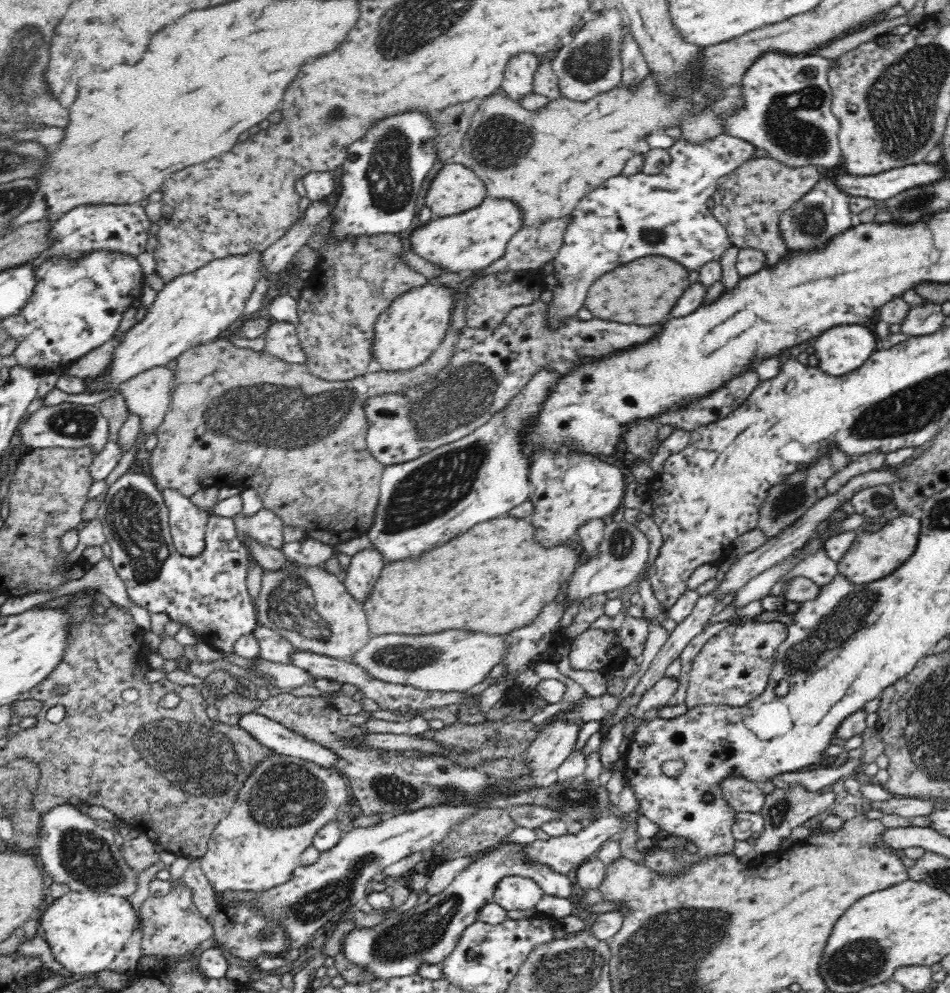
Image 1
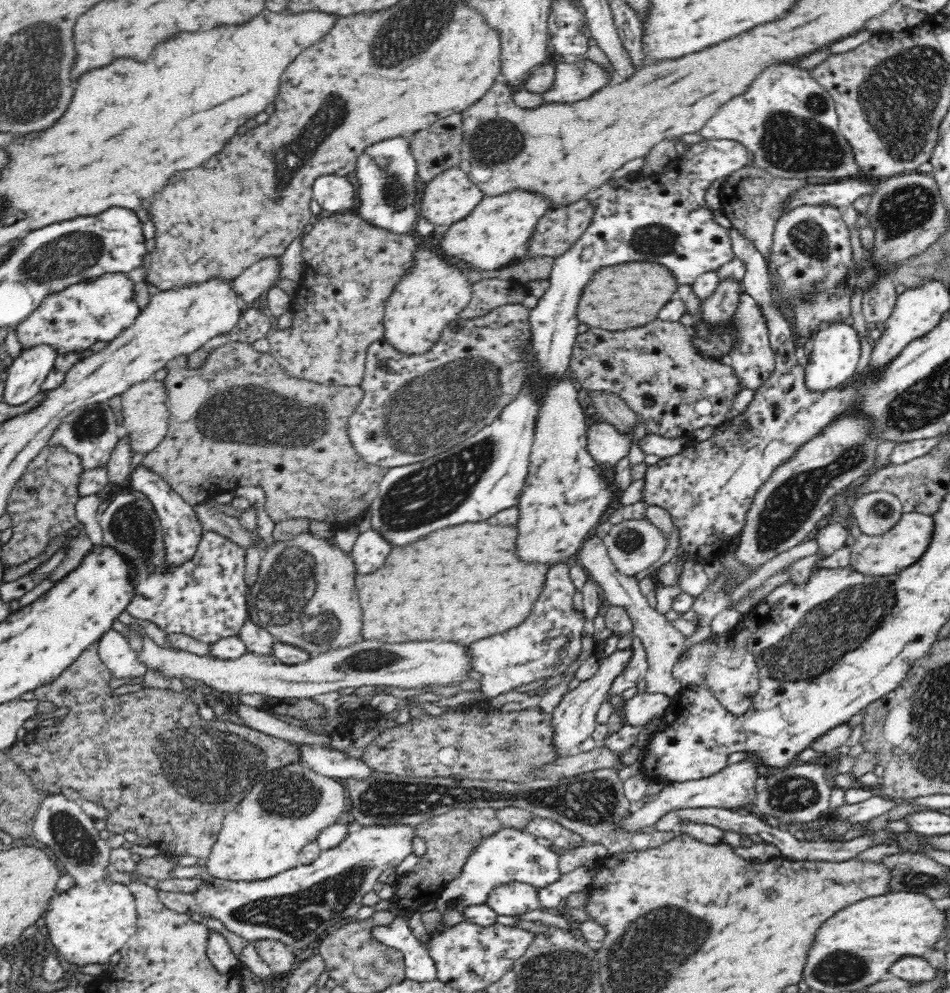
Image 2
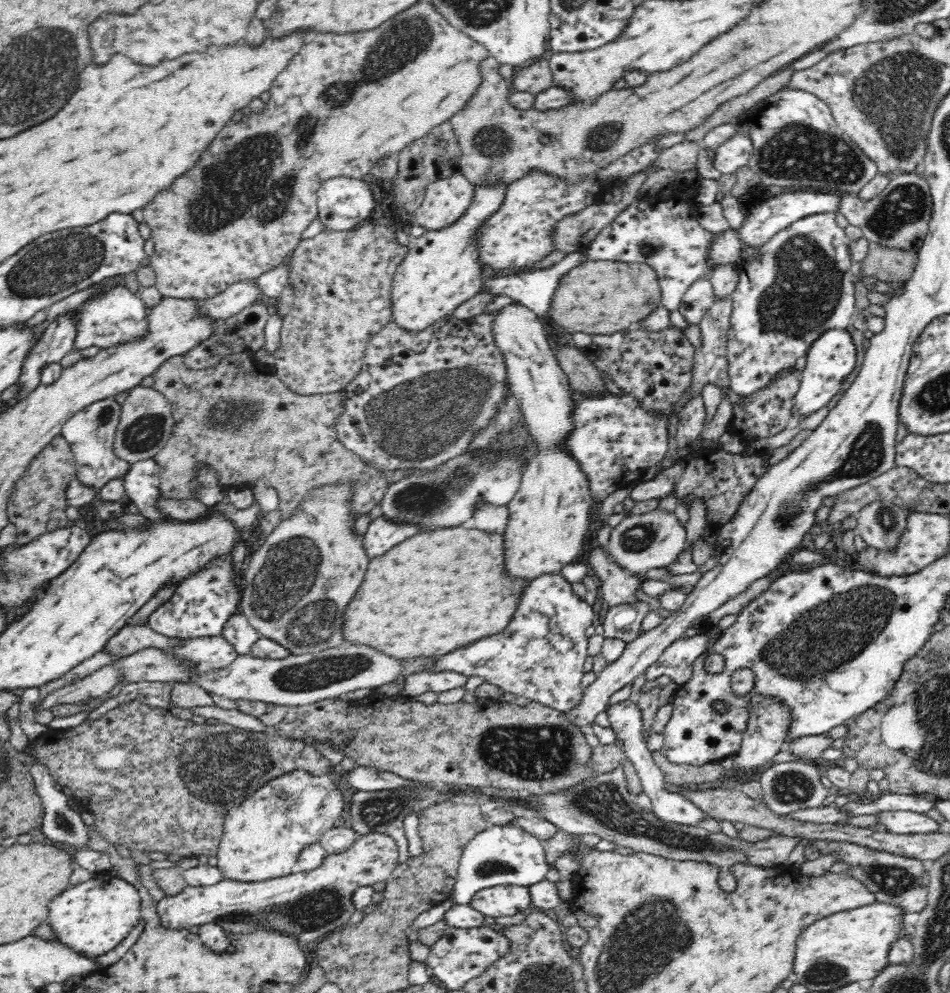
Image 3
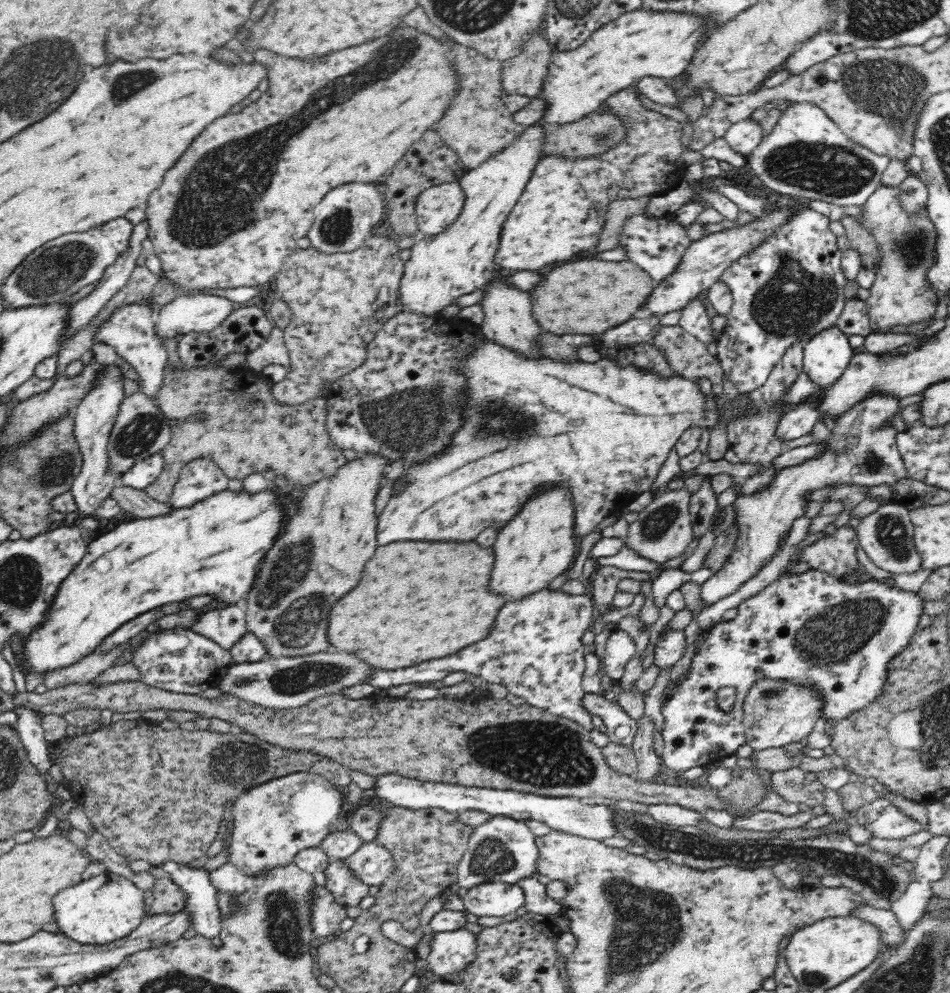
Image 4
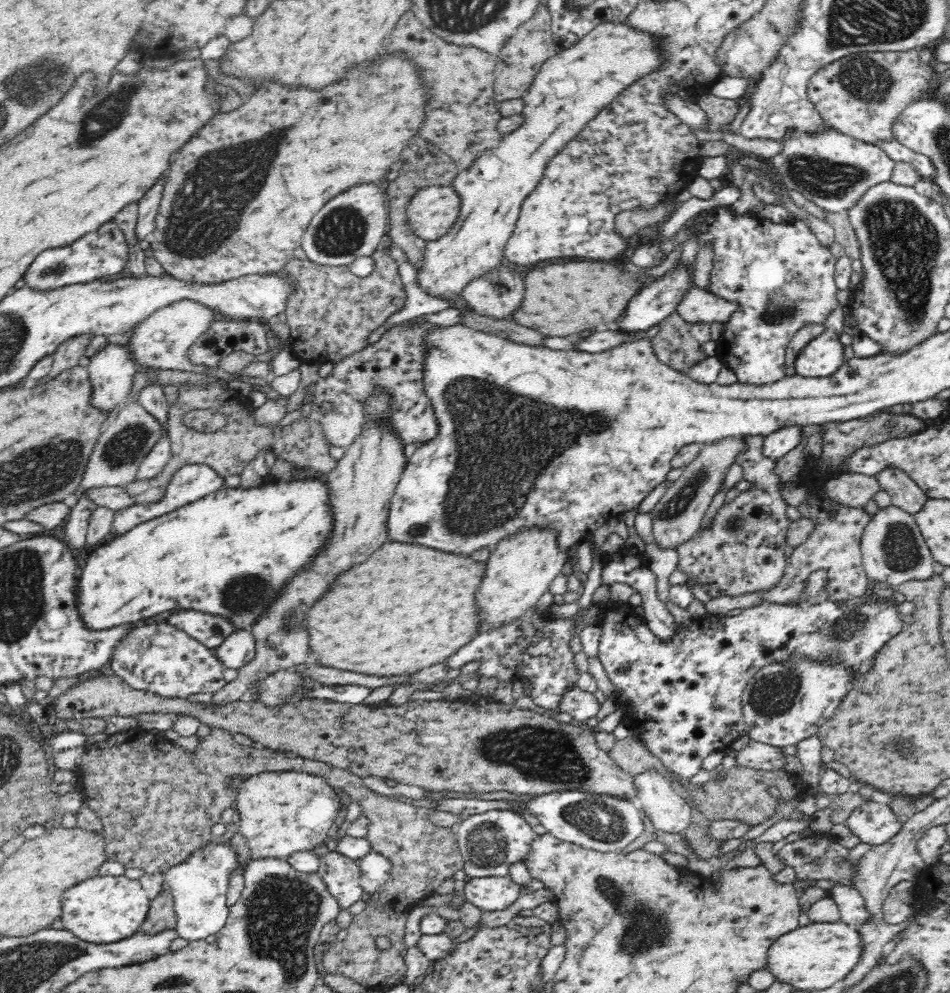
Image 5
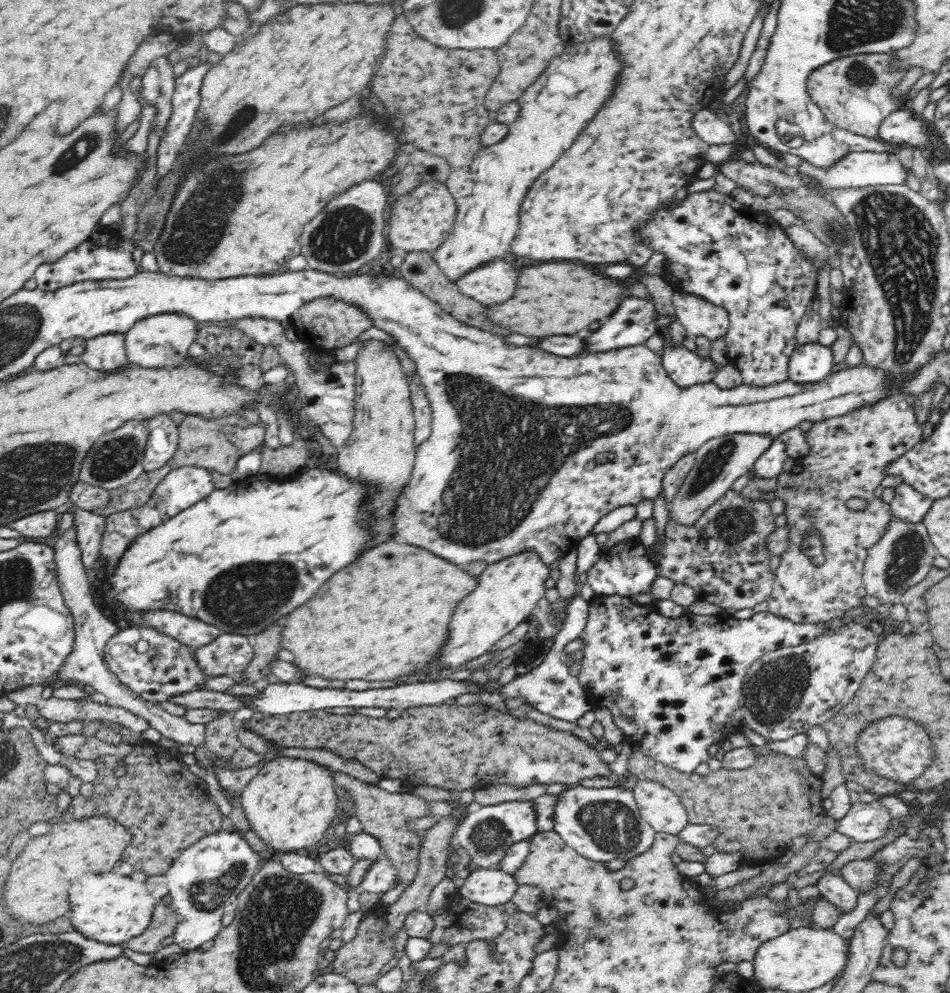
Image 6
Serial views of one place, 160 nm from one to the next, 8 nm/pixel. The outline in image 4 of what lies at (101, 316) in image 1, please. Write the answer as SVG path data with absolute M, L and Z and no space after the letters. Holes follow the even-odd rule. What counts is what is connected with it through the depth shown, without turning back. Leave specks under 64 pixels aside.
M144 303L123 304L106 322L103 322L100 334L96 334L96 341L112 346L118 356L125 358L138 374L142 393L150 400L156 401L158 391L164 384L168 354L154 331L153 315L154 309L146 307Z

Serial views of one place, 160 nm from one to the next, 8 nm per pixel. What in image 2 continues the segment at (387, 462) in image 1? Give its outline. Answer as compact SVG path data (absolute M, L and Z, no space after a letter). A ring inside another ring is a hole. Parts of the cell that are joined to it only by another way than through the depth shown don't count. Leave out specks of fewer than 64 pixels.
M520 303L504 304L490 310L488 314L484 314L478 318L462 319L460 316L449 322L448 325L442 329L441 338L434 342L426 352L422 354L404 354L396 350L388 341L386 337L376 340L370 344L365 358L365 375L362 379L360 387L362 387L362 400L358 402L356 410L350 414L348 422L346 422L346 433L350 437L350 443L360 457L368 464L377 467L386 467L391 469L397 466L412 465L417 462L428 460L429 458L436 457L437 454L450 450L455 445L460 445L467 438L474 436L477 432L483 429L483 426L488 426L494 419L502 414L502 409L517 397L517 394L522 389L524 384L524 368L528 366L524 355L518 351L520 344L526 344L531 340L531 330L529 323L530 309L524 307ZM654 320L650 324L638 328L628 328L622 332L608 332L590 328L579 334L574 343L568 371L571 378L582 390L606 390L614 392L638 414L643 417L647 432L660 434L666 438L688 437L694 430L704 429L706 426L722 426L726 421L728 410L732 407L732 400L742 385L738 384L738 377L734 376L734 369L728 363L704 359L693 343L693 329L678 321ZM700 400L709 400L712 411L707 415L699 415L694 407Z

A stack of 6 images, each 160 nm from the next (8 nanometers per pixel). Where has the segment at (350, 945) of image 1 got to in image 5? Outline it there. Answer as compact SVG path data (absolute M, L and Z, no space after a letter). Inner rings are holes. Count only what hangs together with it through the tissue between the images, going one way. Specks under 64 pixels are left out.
M487 810L472 814L456 825L457 845L464 861L464 872L470 878L506 876L510 864L526 860L536 833L530 824L514 810Z

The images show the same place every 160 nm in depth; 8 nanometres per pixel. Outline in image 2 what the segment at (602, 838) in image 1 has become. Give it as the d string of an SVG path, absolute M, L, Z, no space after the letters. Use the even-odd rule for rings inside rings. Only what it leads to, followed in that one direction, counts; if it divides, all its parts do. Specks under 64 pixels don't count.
M746 752L746 757L740 762L729 764L720 772L706 778L698 780L688 779L686 782L675 782L663 788L654 800L646 803L637 812L632 813L628 820L622 822L622 827L626 831L634 831L655 823L670 810L680 810L682 808L744 808L751 806L756 798L754 783L759 776L758 767L763 764L761 758L755 752Z

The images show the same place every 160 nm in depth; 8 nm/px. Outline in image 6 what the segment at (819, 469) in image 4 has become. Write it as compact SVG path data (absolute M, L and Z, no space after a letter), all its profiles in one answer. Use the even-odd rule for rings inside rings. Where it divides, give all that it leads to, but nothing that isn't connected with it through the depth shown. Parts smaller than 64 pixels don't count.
M906 483L895 486L895 497L889 504L894 518L906 523L922 523L933 500Z

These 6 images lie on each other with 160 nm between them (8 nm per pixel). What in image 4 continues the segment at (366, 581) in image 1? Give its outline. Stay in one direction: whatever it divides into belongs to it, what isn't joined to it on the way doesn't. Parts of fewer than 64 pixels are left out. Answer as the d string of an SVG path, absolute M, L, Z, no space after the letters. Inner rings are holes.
M483 334L483 338L476 342L474 350L460 359L462 359L462 366L456 370L456 373L466 379L466 384L462 386L462 395L466 395L464 406L460 410L462 424L458 426L458 430L454 430L454 434L450 434L450 442L448 442L448 446L444 446L444 450L433 454L426 460L406 467L404 475L398 482L403 488L396 490L396 493L390 497L384 510L378 516L377 536L380 546L386 546L386 544L398 542L398 540L426 540L426 542L450 542L450 540L468 542L468 540L474 540L482 530L490 527L500 530L505 527L532 497L537 497L544 489L553 489L554 487L568 489L568 493L572 497L572 505L574 505L572 533L577 539L581 539L592 532L604 518L620 513L634 498L651 489L660 468L668 458L668 454L689 428L696 426L705 428L709 432L716 425L726 425L728 428L732 421L755 413L755 404L749 399L749 393L738 392L736 398L727 398L725 394L722 396L715 396L713 393L707 394L699 389L699 383L695 379L688 379L677 373L674 376L662 376L659 372L634 366L633 362L620 364L611 356L601 357L593 362L580 359L574 360L574 362L562 362L547 356L534 358L486 339Z

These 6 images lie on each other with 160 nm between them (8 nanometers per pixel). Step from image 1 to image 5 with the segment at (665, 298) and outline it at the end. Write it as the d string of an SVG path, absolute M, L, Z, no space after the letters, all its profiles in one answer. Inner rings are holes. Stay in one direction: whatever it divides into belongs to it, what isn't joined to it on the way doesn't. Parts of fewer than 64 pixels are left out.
M606 262L550 264L528 272L524 282L524 302L522 308L512 314L512 320L544 336L566 336L614 322L624 314L628 300L641 290L636 275Z

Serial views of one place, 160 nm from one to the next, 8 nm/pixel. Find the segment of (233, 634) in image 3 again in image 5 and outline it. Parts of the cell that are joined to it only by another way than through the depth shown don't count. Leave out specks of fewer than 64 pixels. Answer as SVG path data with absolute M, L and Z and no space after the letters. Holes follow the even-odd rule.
M194 610L178 611L168 618L167 624L175 626L209 649L220 646L235 631L234 626L220 616L211 616Z

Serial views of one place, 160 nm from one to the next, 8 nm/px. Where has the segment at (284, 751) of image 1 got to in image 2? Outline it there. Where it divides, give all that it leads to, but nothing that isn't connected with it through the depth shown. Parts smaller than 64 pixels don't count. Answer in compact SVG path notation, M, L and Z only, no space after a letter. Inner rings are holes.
M301 745L301 762L322 776L343 782L346 779L365 781L373 775L361 758L352 758L338 749L329 750L321 745Z

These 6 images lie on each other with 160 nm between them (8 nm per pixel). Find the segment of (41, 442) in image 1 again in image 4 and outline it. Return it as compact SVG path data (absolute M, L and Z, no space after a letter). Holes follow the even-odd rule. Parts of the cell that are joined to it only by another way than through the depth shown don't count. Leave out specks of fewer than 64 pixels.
M112 363L99 365L94 380L90 382L88 392L84 394L84 398L80 400L80 404L73 412L75 415L74 436L83 456L83 465L80 474L74 479L70 491L74 497L74 503L76 503L78 518L81 519L94 516L99 504L108 497L110 490L119 484L121 478L120 475L114 475L108 471L106 446L114 422L116 422L116 416L118 416L119 406L125 399L123 389L125 379L122 369L117 365Z

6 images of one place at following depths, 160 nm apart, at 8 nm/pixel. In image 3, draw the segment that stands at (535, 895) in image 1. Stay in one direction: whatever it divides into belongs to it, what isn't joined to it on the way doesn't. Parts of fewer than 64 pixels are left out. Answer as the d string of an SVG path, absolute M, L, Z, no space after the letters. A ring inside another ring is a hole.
M500 885L479 890L470 898L472 905L484 916L514 916L518 912L532 909L528 887L518 885Z

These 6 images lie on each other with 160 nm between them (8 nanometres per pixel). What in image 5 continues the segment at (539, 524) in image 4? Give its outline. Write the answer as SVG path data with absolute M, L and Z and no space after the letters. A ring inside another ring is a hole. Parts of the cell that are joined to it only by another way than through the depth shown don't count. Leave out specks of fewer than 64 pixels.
M530 529L503 538L502 542L496 546L496 550L490 553L490 558L486 563L486 574L476 592L476 604L480 608L478 616L480 616L482 632L502 628L506 624L518 622L520 618L524 618L536 606L540 596L549 590L552 581L561 574L567 560L566 551L563 552L558 547L556 533L552 529Z

